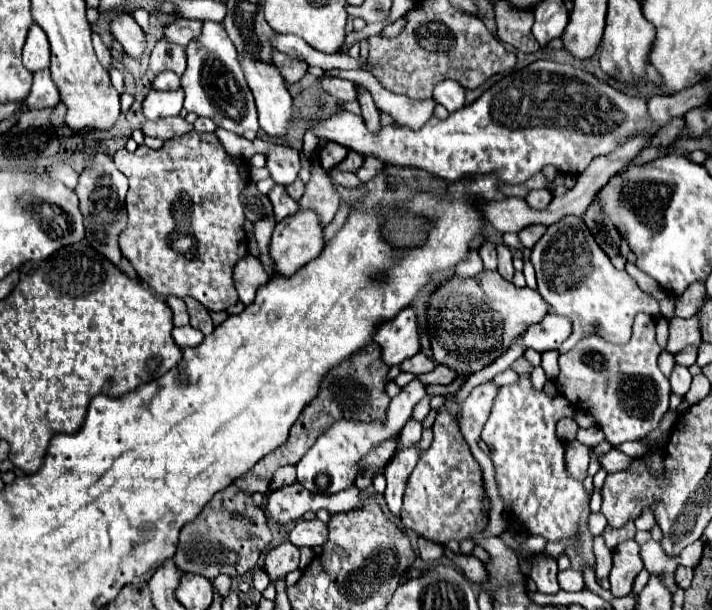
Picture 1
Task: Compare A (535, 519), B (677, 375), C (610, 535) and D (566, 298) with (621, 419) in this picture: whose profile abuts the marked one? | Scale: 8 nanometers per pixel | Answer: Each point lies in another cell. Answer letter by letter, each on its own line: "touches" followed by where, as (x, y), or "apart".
A: touches (568, 401)
B: touches (670, 384)
C: apart
D: touches (609, 340)

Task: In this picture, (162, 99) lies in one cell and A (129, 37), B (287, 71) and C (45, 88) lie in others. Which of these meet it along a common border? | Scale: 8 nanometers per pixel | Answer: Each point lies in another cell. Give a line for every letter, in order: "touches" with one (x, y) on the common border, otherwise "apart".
A: apart
B: apart
C: apart

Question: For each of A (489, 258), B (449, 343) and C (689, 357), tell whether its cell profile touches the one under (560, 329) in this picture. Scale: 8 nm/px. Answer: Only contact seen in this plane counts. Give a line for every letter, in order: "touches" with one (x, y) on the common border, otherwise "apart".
A: apart
B: touches (532, 324)
C: apart

